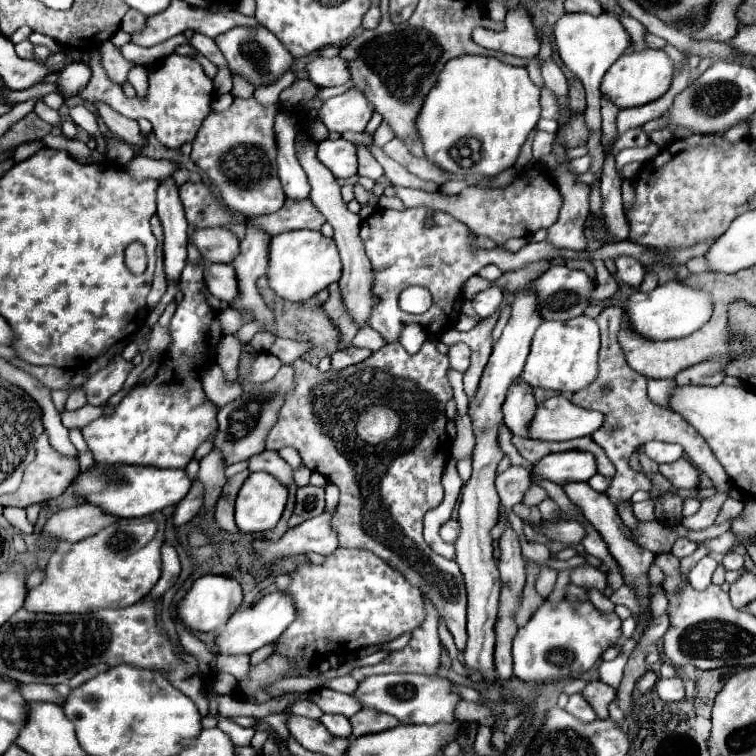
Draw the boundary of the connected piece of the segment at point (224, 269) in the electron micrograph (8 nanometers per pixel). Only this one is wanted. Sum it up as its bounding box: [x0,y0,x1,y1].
[206,263,238,303]

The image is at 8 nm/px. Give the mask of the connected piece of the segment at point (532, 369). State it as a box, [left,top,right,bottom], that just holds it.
[522,315,600,393]

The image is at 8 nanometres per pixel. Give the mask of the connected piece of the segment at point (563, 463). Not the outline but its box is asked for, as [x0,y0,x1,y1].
[532,451,596,485]

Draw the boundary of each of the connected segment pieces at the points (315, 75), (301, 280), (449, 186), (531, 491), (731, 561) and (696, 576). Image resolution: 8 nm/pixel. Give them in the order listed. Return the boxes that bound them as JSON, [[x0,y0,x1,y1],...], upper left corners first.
[[306,57,350,87],[266,229,342,301],[439,180,468,195],[522,483,546,507],[722,551,744,569],[688,555,718,591]]

